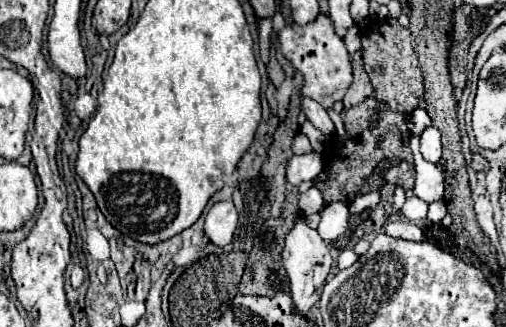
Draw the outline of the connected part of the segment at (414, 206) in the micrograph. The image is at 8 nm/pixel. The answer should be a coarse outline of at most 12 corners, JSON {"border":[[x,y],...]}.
{"border":[[409,197],[401,215],[409,221],[427,217],[429,203]]}

